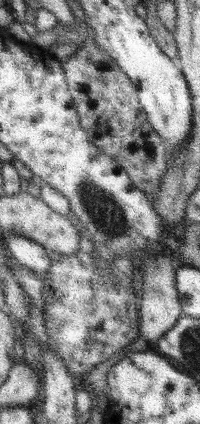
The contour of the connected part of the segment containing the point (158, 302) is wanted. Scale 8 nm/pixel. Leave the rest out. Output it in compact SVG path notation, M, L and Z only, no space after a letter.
M163 254L157 255L152 259L145 259L141 265L143 287L139 307L140 313L140 335L146 340L155 344L158 339L161 339L175 323L179 317L183 315L180 297L175 285L175 271L177 264L167 258Z

